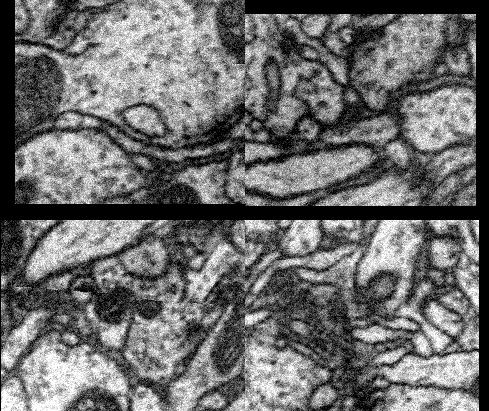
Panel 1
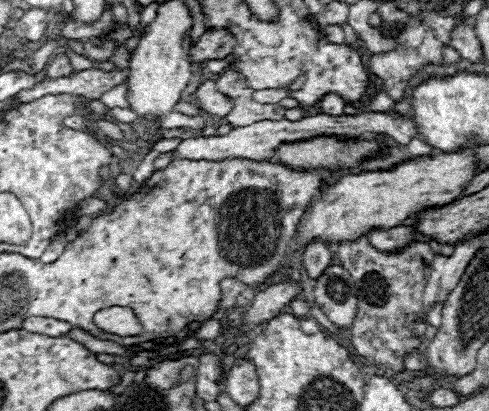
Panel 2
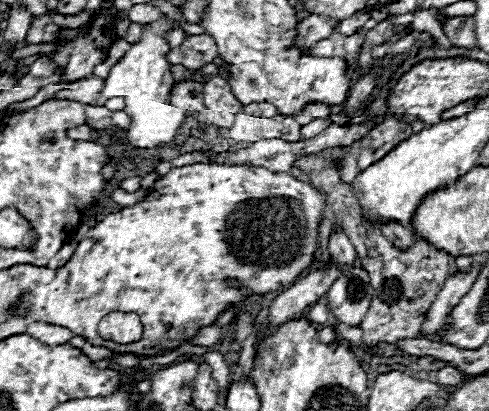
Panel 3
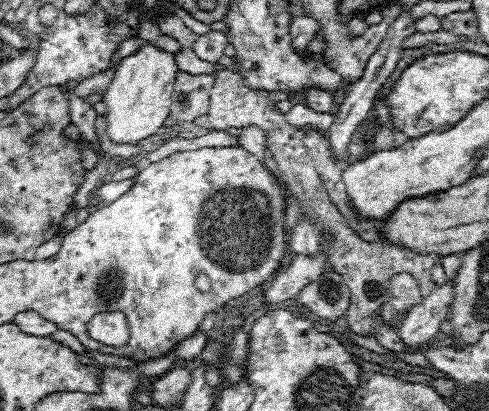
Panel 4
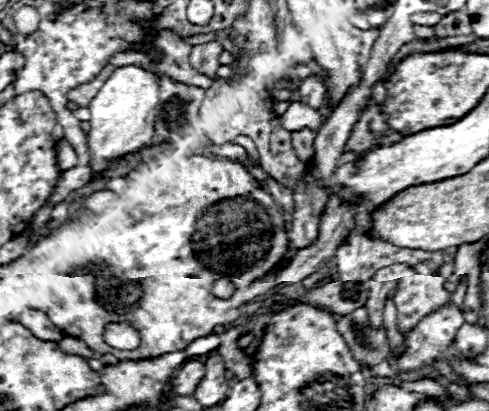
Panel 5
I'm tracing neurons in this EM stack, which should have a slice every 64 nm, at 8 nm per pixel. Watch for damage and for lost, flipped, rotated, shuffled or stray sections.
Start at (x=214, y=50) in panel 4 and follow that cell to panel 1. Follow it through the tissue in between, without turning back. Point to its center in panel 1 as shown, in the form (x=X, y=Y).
(x=444, y=253)

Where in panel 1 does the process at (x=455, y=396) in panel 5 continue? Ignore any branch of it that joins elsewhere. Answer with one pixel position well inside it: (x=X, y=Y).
(x=216, y=401)

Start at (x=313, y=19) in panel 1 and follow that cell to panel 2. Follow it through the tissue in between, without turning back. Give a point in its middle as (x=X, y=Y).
(x=335, y=14)

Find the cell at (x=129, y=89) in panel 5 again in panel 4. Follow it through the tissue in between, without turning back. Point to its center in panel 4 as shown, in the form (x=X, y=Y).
(x=139, y=96)

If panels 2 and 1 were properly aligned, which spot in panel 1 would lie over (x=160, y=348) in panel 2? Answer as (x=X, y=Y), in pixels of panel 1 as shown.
(x=188, y=149)

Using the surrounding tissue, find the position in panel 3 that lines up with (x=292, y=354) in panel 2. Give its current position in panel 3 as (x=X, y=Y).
(x=299, y=369)

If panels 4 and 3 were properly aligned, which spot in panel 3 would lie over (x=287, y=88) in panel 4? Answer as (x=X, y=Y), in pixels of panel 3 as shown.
(x=284, y=99)

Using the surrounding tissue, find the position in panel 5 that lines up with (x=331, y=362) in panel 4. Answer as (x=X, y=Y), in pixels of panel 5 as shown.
(x=338, y=364)

